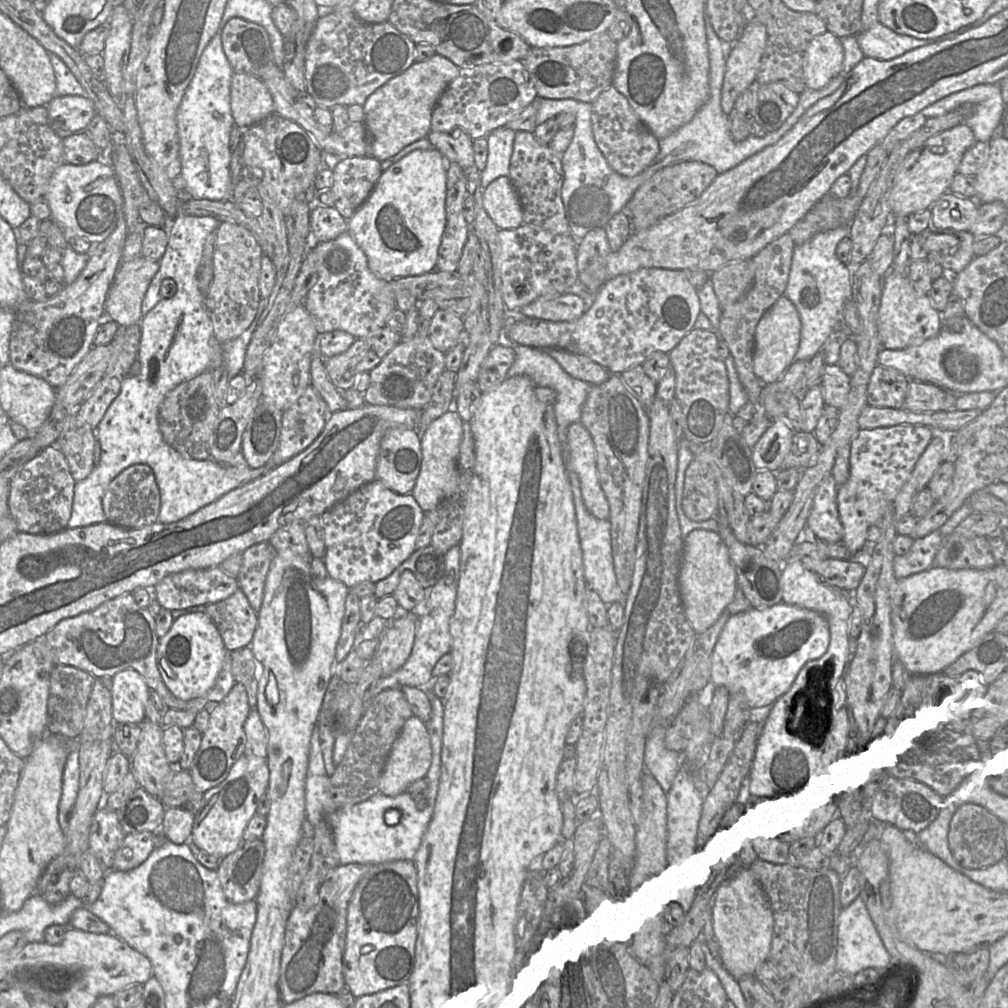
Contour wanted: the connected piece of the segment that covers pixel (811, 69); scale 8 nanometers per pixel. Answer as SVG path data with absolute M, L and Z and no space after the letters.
M831 32L815 36L804 57L803 71L806 87L824 88L842 72L844 50L840 38Z

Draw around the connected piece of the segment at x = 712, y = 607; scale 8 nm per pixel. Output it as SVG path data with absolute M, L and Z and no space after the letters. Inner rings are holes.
M693 530L684 539L679 589L684 612L696 634L705 632L717 621L733 600L737 587L737 573L720 535Z

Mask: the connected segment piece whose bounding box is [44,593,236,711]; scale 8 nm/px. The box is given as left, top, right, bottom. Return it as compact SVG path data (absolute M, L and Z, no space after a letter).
M132 593L108 600L92 611L61 620L45 634L44 639L52 650L55 665L73 666L95 678L113 677L126 669L136 670L150 691L156 691L170 709L200 711L208 702L221 702L236 683L232 674L231 652L228 652L214 686L205 695L189 701L176 698L164 684L158 670L160 638L156 633L155 617L148 607L137 605Z

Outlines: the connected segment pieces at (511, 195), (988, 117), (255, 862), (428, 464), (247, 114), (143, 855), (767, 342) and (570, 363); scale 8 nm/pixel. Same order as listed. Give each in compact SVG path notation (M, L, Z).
M508 176L488 185L483 192L483 206L499 229L516 229L524 223L521 202Z
M977 84L950 94L925 107L919 113L926 118L941 116L963 105L972 104L972 113L964 120L976 141L988 142L1005 109L999 84Z
M242 839L236 851L220 860L217 874L223 893L233 904L256 899L259 892L265 846L262 839Z
M448 410L434 420L421 436L422 463L412 496L426 513L450 496L457 485L457 462L462 439L463 421L455 411Z
M241 72L232 76L230 107L240 129L248 129L275 113L273 98L263 81Z
M152 832L125 835L114 854L111 870L129 871L137 868L147 860L154 849L155 834Z
M782 295L760 319L755 332L754 374L763 385L778 381L794 361L800 344L801 320L791 300Z
M561 349L545 350L573 378L599 385L604 383L611 373L588 357L570 353Z

